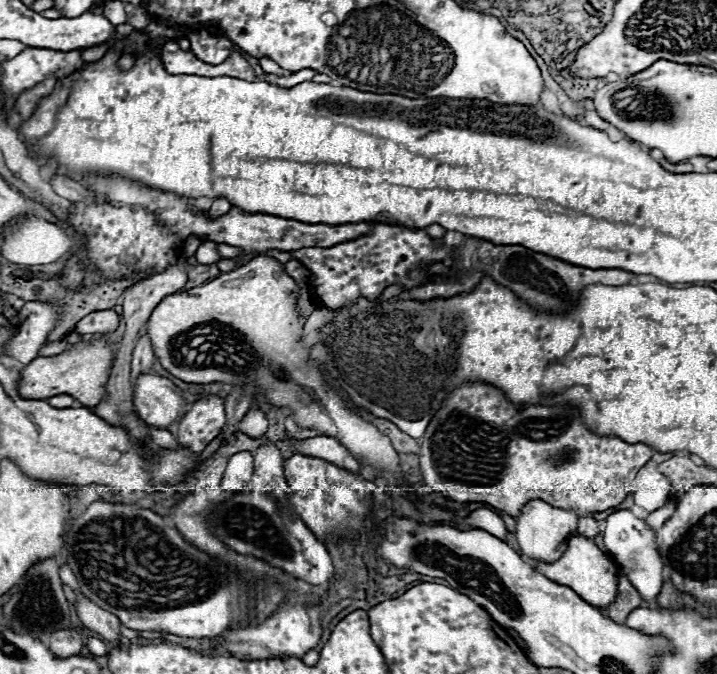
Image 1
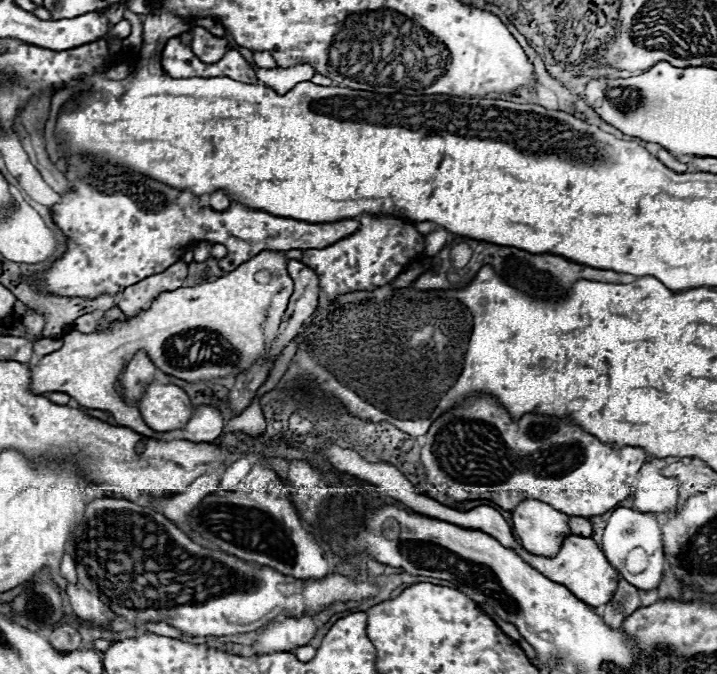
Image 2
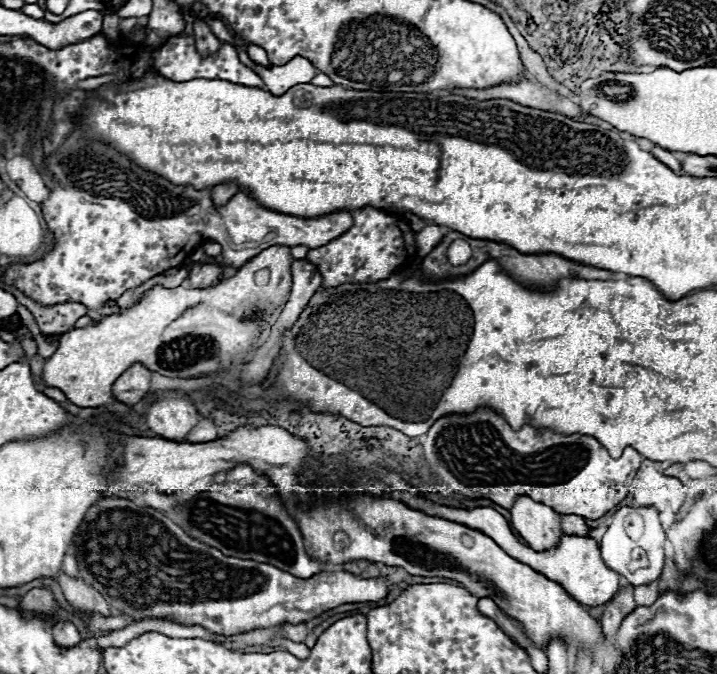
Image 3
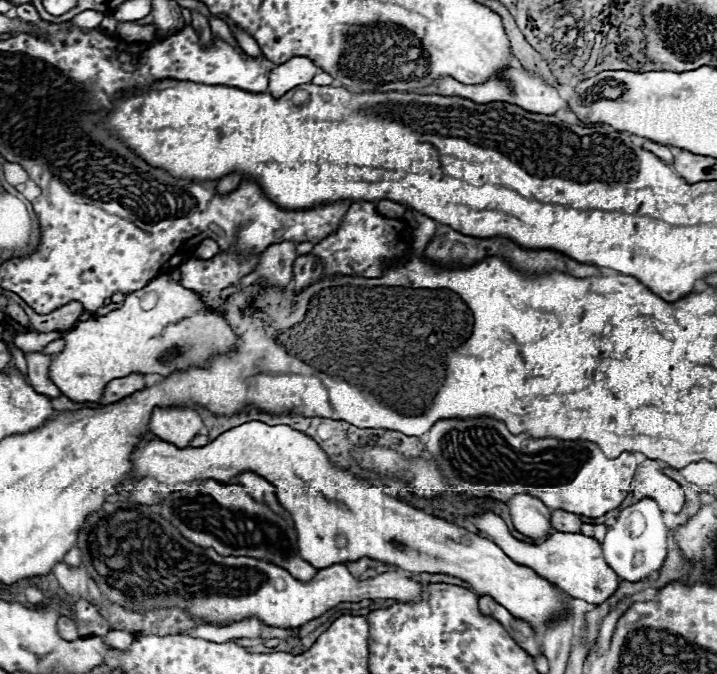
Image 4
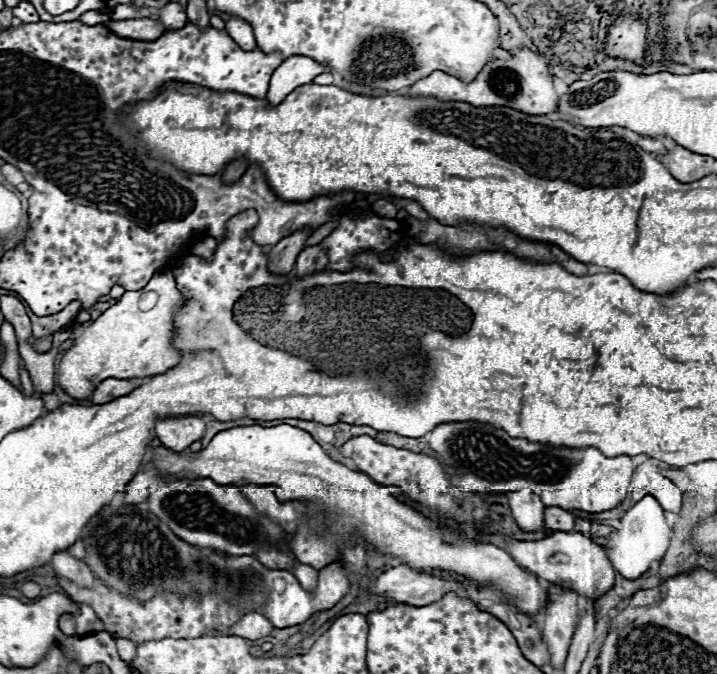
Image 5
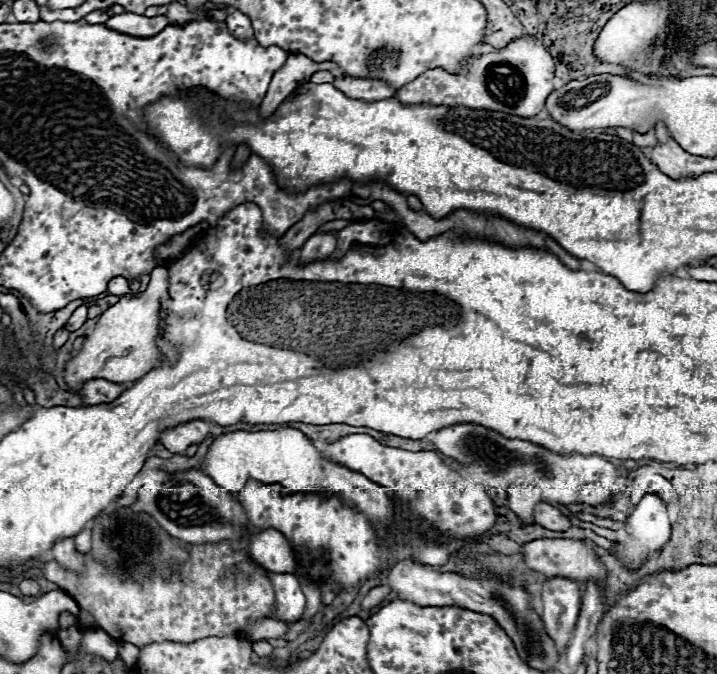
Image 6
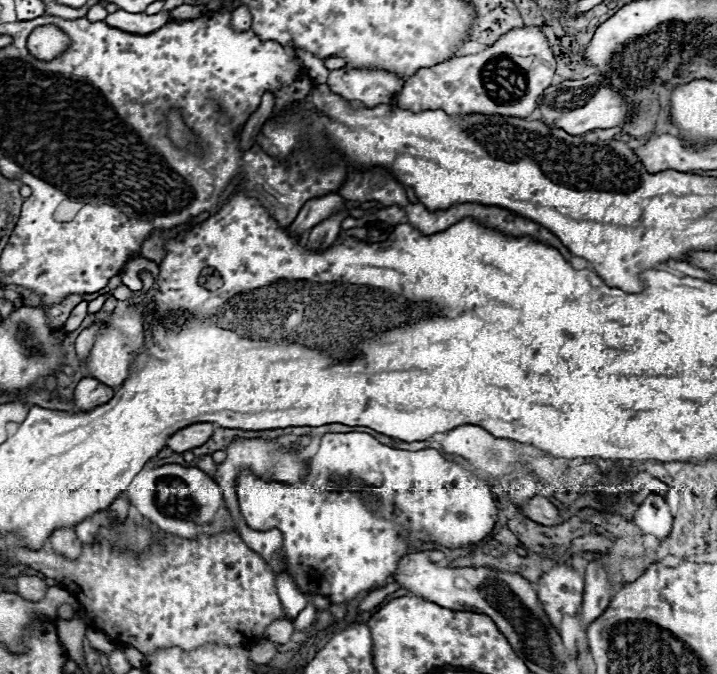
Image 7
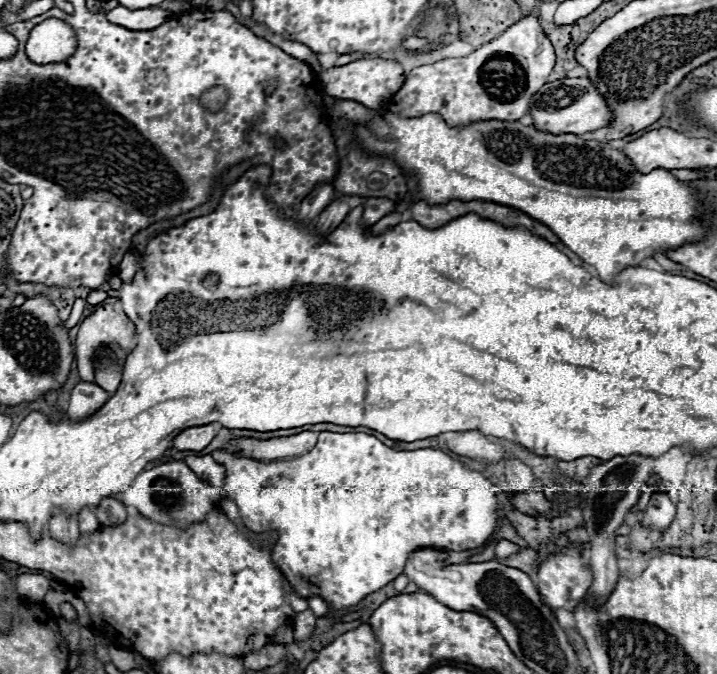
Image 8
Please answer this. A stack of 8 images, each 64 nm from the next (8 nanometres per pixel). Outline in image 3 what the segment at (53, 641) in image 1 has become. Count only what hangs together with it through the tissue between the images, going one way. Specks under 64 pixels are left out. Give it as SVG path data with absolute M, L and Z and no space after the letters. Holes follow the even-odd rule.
M58 620L54 624L54 640L62 646L76 646L82 638L80 638L80 632L76 630L76 626L72 622Z

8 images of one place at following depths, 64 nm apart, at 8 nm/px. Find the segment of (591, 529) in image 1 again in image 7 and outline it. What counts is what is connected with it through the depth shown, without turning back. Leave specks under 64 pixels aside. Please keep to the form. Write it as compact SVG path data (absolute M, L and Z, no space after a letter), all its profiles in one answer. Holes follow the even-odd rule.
M534 496L534 498L530 498L530 502L524 502L520 510L522 510L524 516L528 516L530 520L534 520L534 522L538 522L538 524L554 526L554 524L562 522L562 520L558 518L556 506L550 504L548 498L544 498L544 496Z

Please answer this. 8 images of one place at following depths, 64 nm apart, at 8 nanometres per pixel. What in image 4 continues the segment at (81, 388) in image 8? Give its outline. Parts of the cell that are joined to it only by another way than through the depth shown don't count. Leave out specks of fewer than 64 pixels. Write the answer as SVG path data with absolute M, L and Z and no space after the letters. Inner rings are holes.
M130 374L126 378L114 378L106 384L100 402L116 402L118 398L126 398L142 388L146 388L146 386L144 386L144 376L140 376L140 374Z

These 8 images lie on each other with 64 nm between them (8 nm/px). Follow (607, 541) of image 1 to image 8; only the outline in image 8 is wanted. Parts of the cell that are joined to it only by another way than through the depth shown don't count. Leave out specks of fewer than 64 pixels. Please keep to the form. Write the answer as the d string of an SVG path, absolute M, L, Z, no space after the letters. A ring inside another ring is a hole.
M660 488L656 492L650 494L650 502L646 506L646 512L644 512L644 520L642 524L648 526L648 528L668 528L672 518L674 518L674 512L676 512L676 506L674 502L668 498L666 490Z

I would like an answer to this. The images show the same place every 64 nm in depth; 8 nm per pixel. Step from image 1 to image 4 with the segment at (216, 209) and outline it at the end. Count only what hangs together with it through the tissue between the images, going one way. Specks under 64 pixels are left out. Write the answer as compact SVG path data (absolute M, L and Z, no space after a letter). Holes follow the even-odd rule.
M226 174L226 178L218 180L218 192L228 194L228 192L236 190L240 182L242 182L242 174Z

